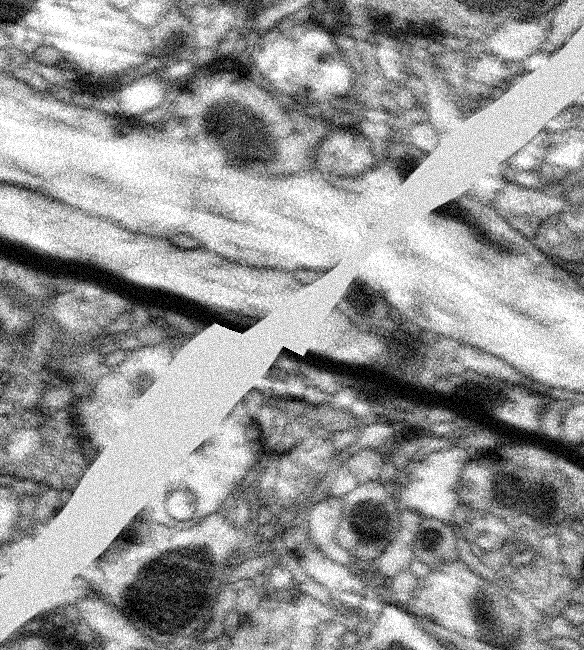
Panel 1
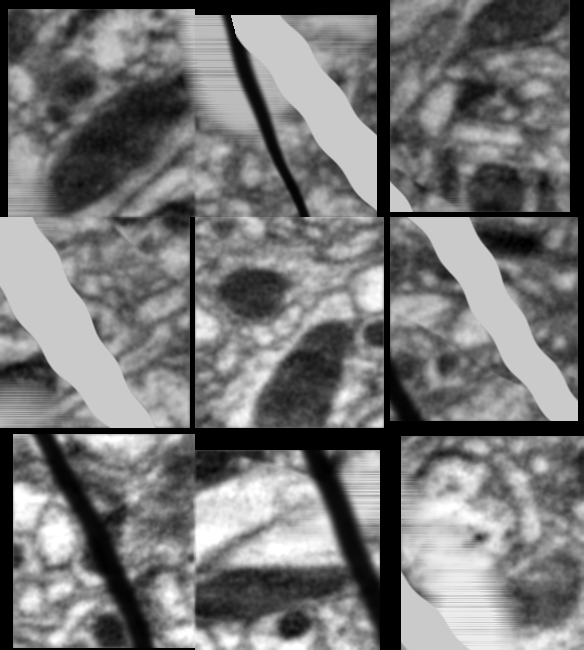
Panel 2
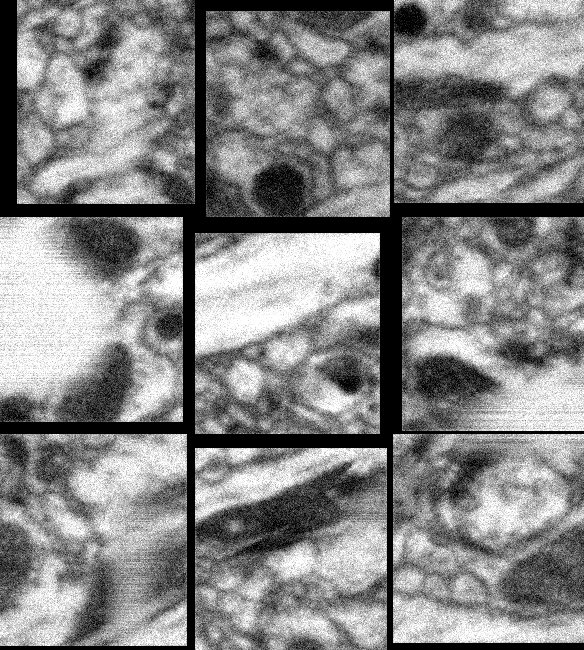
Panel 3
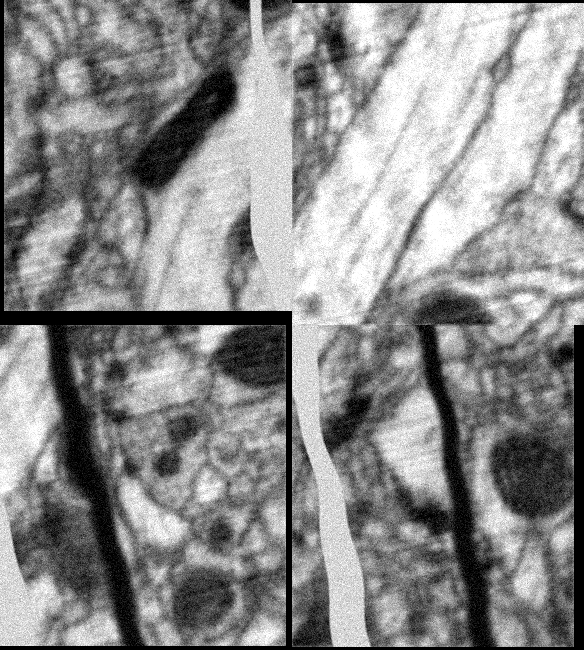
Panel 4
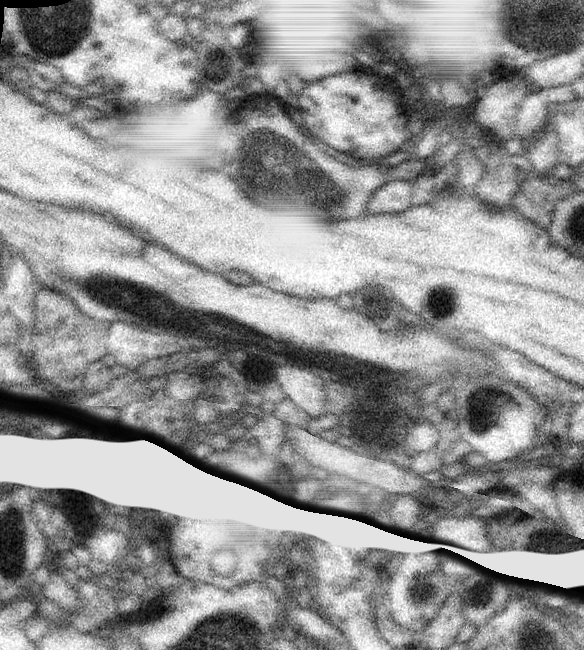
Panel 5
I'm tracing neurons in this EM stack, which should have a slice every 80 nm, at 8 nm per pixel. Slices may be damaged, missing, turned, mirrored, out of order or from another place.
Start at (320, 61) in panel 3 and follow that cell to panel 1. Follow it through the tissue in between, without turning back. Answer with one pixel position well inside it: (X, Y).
(517, 41)

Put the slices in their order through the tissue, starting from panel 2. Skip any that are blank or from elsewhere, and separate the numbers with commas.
2, 3, 5, 1, 4

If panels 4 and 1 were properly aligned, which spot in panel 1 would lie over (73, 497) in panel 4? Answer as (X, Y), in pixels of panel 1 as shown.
(433, 381)

